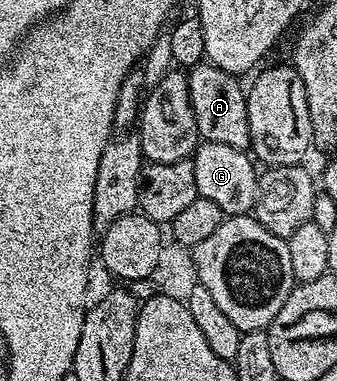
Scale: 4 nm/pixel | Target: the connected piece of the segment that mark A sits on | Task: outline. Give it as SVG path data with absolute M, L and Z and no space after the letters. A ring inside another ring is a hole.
M202 61L188 68L191 109L195 113L198 136L206 143L231 145L231 149L249 151L251 148L251 125L247 125L247 91L236 75L219 69L213 63Z

